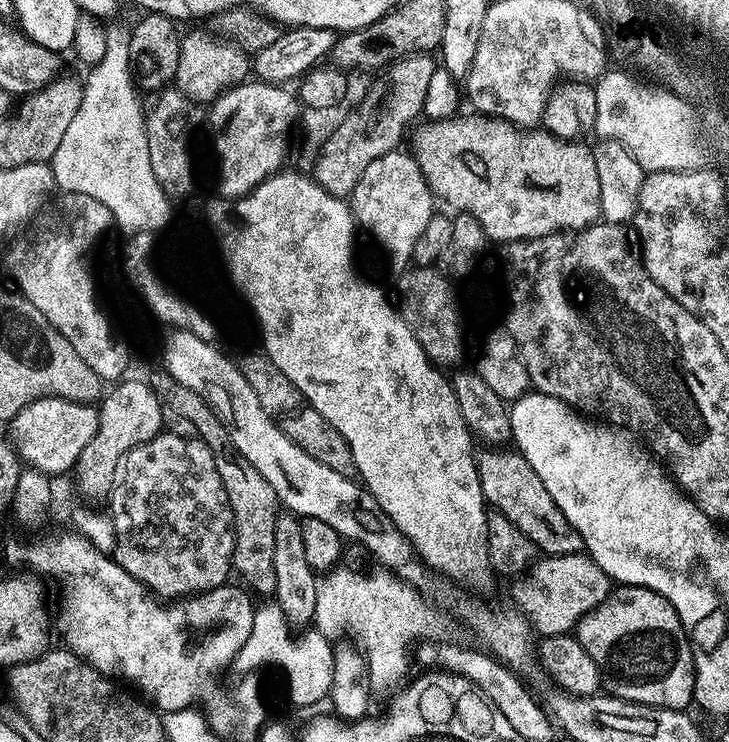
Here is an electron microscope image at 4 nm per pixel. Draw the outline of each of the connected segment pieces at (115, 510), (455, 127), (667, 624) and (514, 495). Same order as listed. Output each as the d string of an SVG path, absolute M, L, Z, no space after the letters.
M164 430L150 442L134 446L120 459L118 470L114 470L111 500L110 515L116 541L110 555L153 597L191 598L229 583L236 526L232 523L226 486L222 486L222 478L218 478L214 466L214 454L210 454L199 438L187 440Z
M471 115L425 123L416 140L414 155L433 193L453 204L453 209L474 214L482 222L489 241L538 239L557 232L590 228L601 219L598 166L591 147L587 148L584 142L558 140L547 130L530 133L517 130L515 125L499 118Z
M626 584L613 587L607 598L594 610L587 612L578 621L574 629L577 642L586 650L594 662L600 667L604 677L603 687L619 700L629 700L635 704L648 704L652 708L687 709L693 703L694 682L696 681L696 668L692 664L692 644L688 635L684 633L682 622L662 598L649 588L639 588L636 584Z
M484 446L481 452L479 449L476 469L485 501L507 520L514 522L514 526L518 526L518 530L522 530L522 534L526 534L526 538L530 538L530 542L534 542L541 553L565 556L580 552L584 543L578 530L574 530L574 526L570 526L562 510L558 510L554 498L550 498L550 490L546 490L542 478L534 474L534 466L526 462L520 451L509 448Z

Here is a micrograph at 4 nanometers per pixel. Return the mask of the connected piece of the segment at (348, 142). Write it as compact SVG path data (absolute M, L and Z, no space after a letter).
M412 53L410 56L401 57L393 61L385 71L383 71L365 92L360 102L356 102L346 119L333 132L324 146L322 146L316 160L313 179L323 186L328 193L334 194L340 199L351 197L354 186L358 184L358 179L374 159L382 157L383 154L397 151L401 147L401 140L408 124L424 111L427 85L430 83L431 75L438 67L435 57L431 53Z

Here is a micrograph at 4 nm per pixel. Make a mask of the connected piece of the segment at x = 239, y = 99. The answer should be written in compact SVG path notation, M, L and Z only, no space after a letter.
M243 82L229 87L211 101L208 128L212 131L212 148L216 151L216 188L221 197L246 196L285 167L288 131L298 120L298 100L288 90L263 82Z

